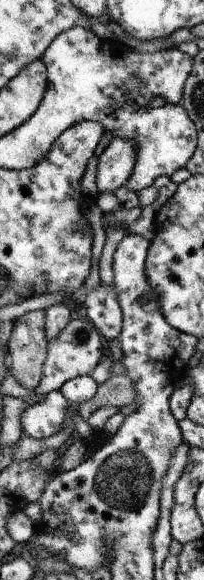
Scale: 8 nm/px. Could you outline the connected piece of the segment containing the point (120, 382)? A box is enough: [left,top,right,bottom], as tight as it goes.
[79,374,137,421]

